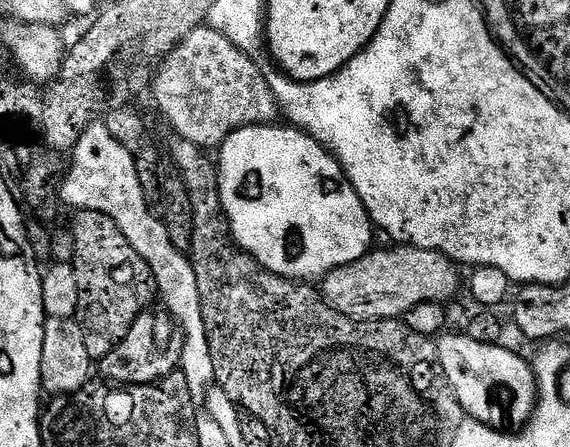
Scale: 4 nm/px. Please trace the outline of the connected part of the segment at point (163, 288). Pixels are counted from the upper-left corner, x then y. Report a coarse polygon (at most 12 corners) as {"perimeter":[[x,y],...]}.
{"perimeter":[[107,124],[71,150],[60,200],[110,215],[184,332],[190,395],[216,380],[198,275]]}

